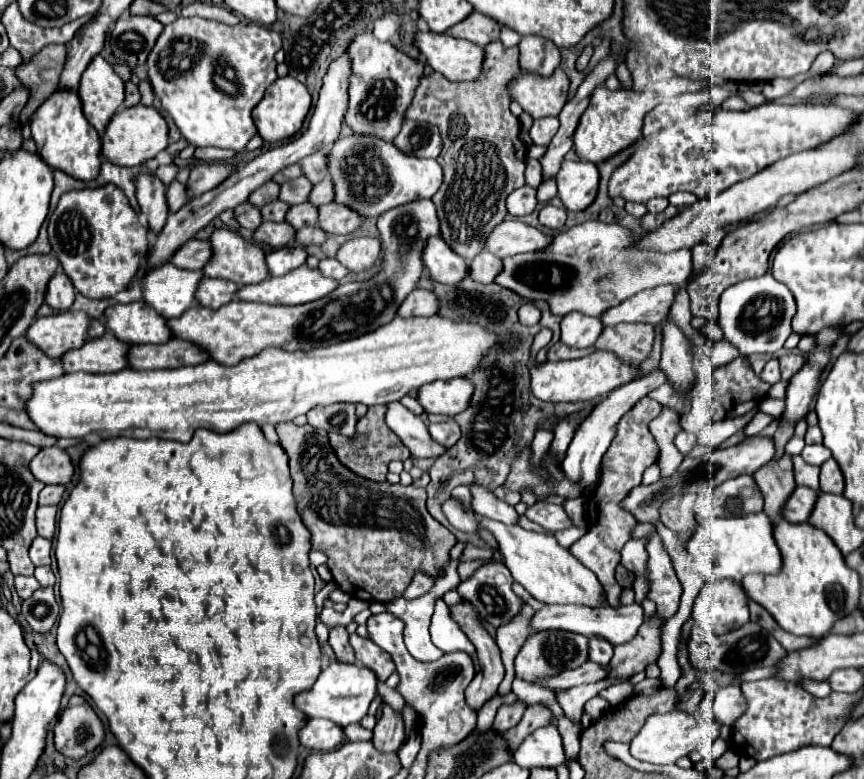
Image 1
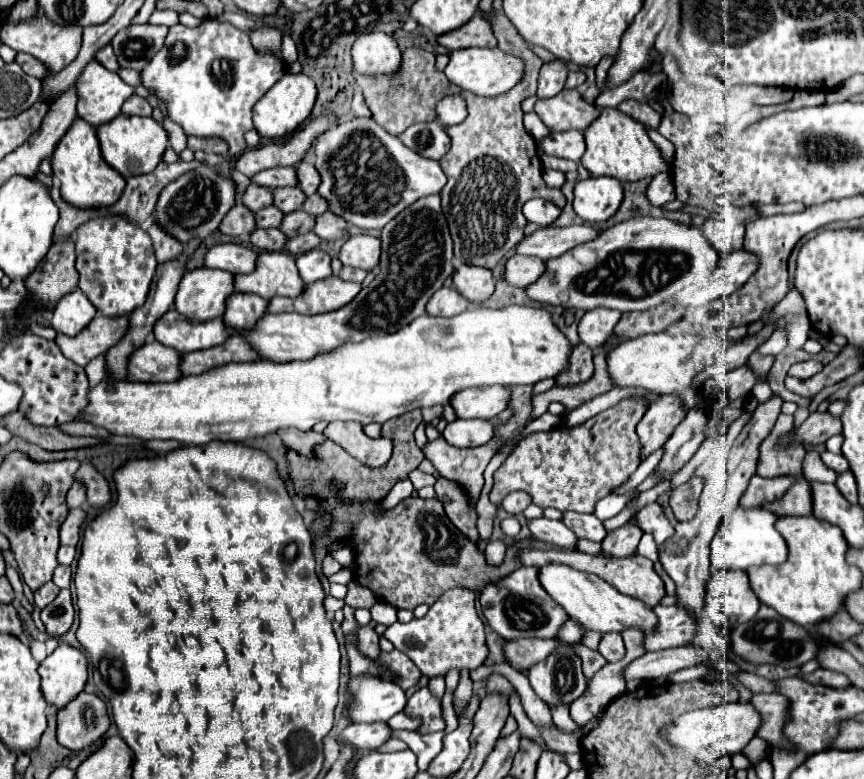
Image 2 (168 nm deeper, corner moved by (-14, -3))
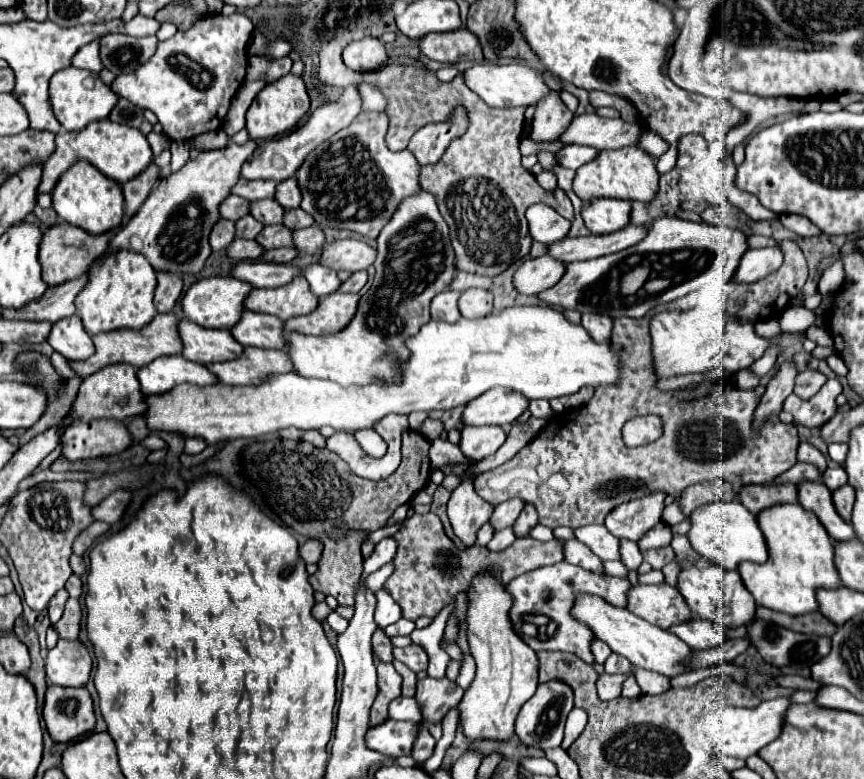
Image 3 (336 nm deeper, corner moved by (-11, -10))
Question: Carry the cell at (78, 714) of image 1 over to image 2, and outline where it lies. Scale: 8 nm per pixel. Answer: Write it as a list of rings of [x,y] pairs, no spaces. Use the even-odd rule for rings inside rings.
[[[80,691],[58,711],[58,743],[68,749],[84,749],[96,743],[110,727],[104,701],[96,693]]]

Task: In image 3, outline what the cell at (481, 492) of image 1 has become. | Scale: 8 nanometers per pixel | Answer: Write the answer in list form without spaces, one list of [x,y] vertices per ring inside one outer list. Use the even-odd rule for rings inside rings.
[[[575,538],[561,540],[561,546],[563,546],[565,562],[577,564],[591,572],[603,572],[603,562],[597,560],[597,556],[593,556],[593,552],[589,552],[589,548],[585,548],[585,544],[581,544],[579,540]]]

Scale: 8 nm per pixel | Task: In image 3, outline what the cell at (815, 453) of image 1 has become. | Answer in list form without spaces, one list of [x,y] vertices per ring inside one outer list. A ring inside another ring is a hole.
[[[833,466],[833,468],[827,468],[825,474],[823,474],[823,484],[833,492],[837,490],[839,486],[843,486],[847,482],[847,472],[841,468],[841,466]]]

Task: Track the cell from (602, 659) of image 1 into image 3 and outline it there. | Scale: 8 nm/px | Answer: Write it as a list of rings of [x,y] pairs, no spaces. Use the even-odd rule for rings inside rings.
[[[611,654],[607,660],[605,660],[605,672],[607,674],[623,674],[631,668],[629,660],[625,660],[623,656],[617,656],[617,654]]]

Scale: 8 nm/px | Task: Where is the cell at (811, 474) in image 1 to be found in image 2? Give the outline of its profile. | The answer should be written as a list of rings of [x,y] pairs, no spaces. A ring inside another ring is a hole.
[[[810,449],[806,451],[806,457],[802,461],[802,473],[804,473],[804,479],[808,481],[820,481],[820,483],[834,483],[836,481],[836,473],[832,473],[832,469],[828,469],[822,459],[820,459],[820,453]]]

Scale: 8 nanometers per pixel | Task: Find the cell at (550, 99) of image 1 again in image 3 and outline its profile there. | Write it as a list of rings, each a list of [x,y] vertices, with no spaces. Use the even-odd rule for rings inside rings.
[[[575,114],[565,136],[563,144],[587,144],[597,150],[613,150],[629,144],[637,144],[639,124],[623,122],[621,118],[603,118],[593,114]]]

